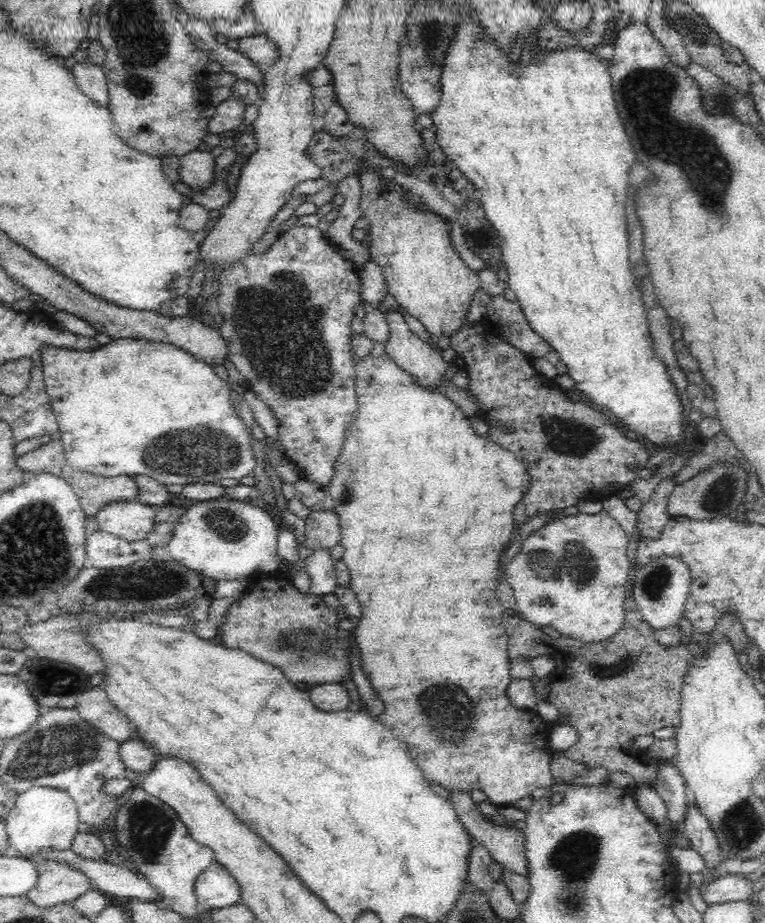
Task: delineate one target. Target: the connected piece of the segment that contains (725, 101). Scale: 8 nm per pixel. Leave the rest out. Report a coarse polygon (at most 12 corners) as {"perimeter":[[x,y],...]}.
{"perimeter":[[691,61],[688,77],[702,92],[706,114],[734,114],[740,92]]}

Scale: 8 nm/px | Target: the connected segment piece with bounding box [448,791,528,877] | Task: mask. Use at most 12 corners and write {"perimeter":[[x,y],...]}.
{"perimeter":[[468,793],[448,801],[492,860],[526,877],[525,834],[490,821]]}

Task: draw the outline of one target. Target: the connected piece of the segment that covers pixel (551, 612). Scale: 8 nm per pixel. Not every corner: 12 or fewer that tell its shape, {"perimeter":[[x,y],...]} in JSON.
{"perimeter":[[550,518],[505,568],[516,609],[602,644],[626,620],[624,529]]}

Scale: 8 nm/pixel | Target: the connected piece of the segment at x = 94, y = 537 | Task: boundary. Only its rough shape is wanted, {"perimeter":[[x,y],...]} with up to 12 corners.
{"perimeter":[[102,530],[88,534],[90,566],[124,568],[153,562],[147,539],[127,541]]}

